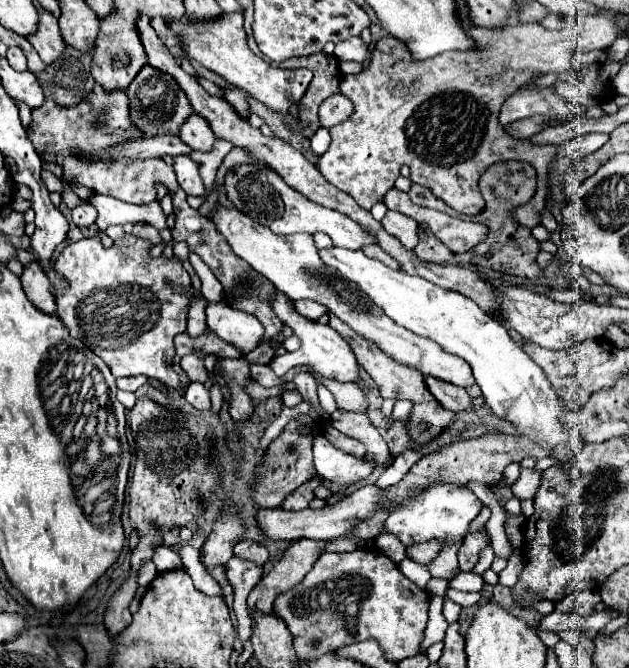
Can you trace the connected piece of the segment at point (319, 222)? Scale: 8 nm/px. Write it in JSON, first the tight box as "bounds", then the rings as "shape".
{"bounds":[265,171,377,249],"shape":[[[265,171],[267,177],[269,177],[269,183],[281,193],[283,201],[285,201],[285,215],[281,217],[281,221],[275,221],[271,223],[271,231],[277,233],[277,235],[293,235],[293,233],[317,233],[317,231],[323,231],[327,233],[331,239],[333,239],[333,245],[335,247],[345,247],[345,249],[363,249],[367,245],[373,245],[377,241],[373,241],[373,237],[369,237],[369,233],[365,233],[353,219],[345,217],[343,213],[337,213],[333,209],[325,209],[323,205],[317,205],[313,201],[309,201],[305,195],[297,193],[295,189],[289,189],[289,185],[285,181],[281,181],[281,177],[277,173],[271,173],[271,171]]]}

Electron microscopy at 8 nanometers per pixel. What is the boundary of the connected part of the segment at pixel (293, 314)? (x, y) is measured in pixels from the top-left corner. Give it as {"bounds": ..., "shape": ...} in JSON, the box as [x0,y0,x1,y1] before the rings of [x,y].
{"bounds":[269,289,359,381],"shape":[[[275,289],[275,295],[269,299],[269,305],[271,305],[273,313],[281,319],[281,323],[283,323],[283,325],[289,325],[289,327],[293,329],[293,333],[295,333],[295,335],[299,337],[299,341],[301,341],[301,349],[299,349],[299,351],[287,353],[285,357],[275,357],[275,359],[269,363],[269,367],[273,369],[273,373],[275,373],[277,377],[285,377],[285,373],[287,373],[291,367],[303,365],[303,363],[311,365],[311,371],[315,371],[315,373],[319,373],[319,375],[323,375],[323,377],[327,377],[327,379],[335,379],[335,381],[355,381],[355,379],[359,377],[359,375],[357,375],[357,369],[359,369],[357,359],[355,359],[351,347],[343,341],[343,337],[341,337],[337,331],[333,331],[329,325],[321,325],[321,323],[317,323],[317,321],[309,321],[309,319],[301,317],[301,315],[297,313],[297,309],[293,309],[293,301],[289,301],[289,299],[287,299],[281,291],[277,291],[277,289]]]}

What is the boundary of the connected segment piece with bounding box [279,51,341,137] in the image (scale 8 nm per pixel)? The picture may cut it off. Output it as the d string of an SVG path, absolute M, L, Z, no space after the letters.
M321 51L321 53L315 53L311 57L287 59L279 65L287 69L307 68L309 71L313 71L311 87L307 89L305 97L299 103L301 129L303 129L303 135L309 137L311 133L315 133L319 129L319 117L317 117L319 105L327 97L339 93L339 81L341 81L339 61L335 55L327 55Z

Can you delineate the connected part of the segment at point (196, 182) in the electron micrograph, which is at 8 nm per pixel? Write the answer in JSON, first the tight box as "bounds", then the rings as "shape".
{"bounds":[173,155,205,197],"shape":[[[187,155],[175,157],[175,165],[173,167],[175,167],[177,179],[179,179],[179,187],[187,195],[195,195],[195,197],[203,197],[205,195],[205,185],[203,185],[203,181],[199,177],[199,169]]]}

